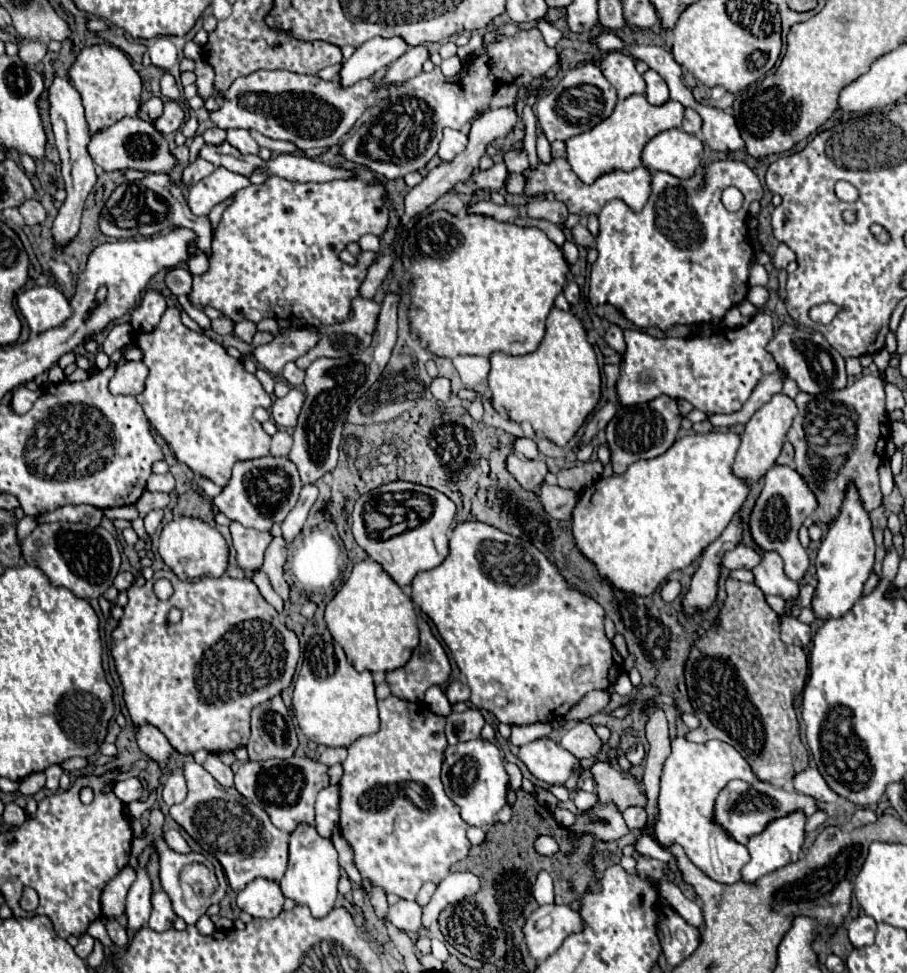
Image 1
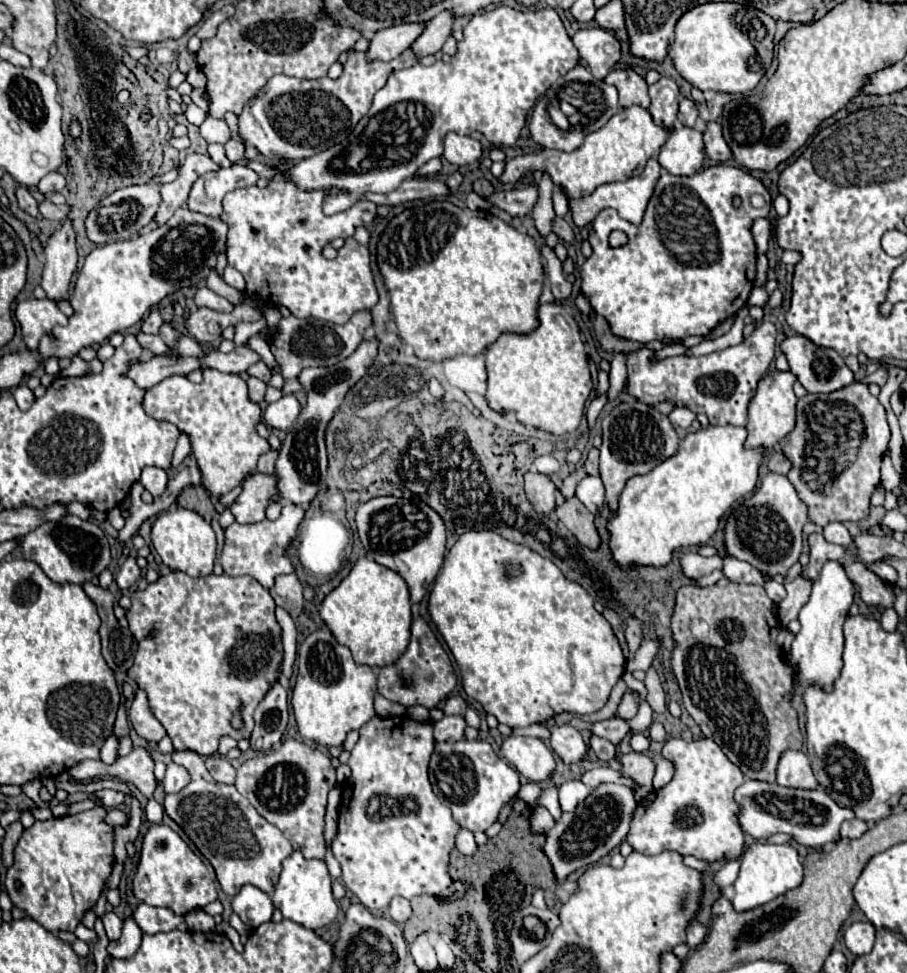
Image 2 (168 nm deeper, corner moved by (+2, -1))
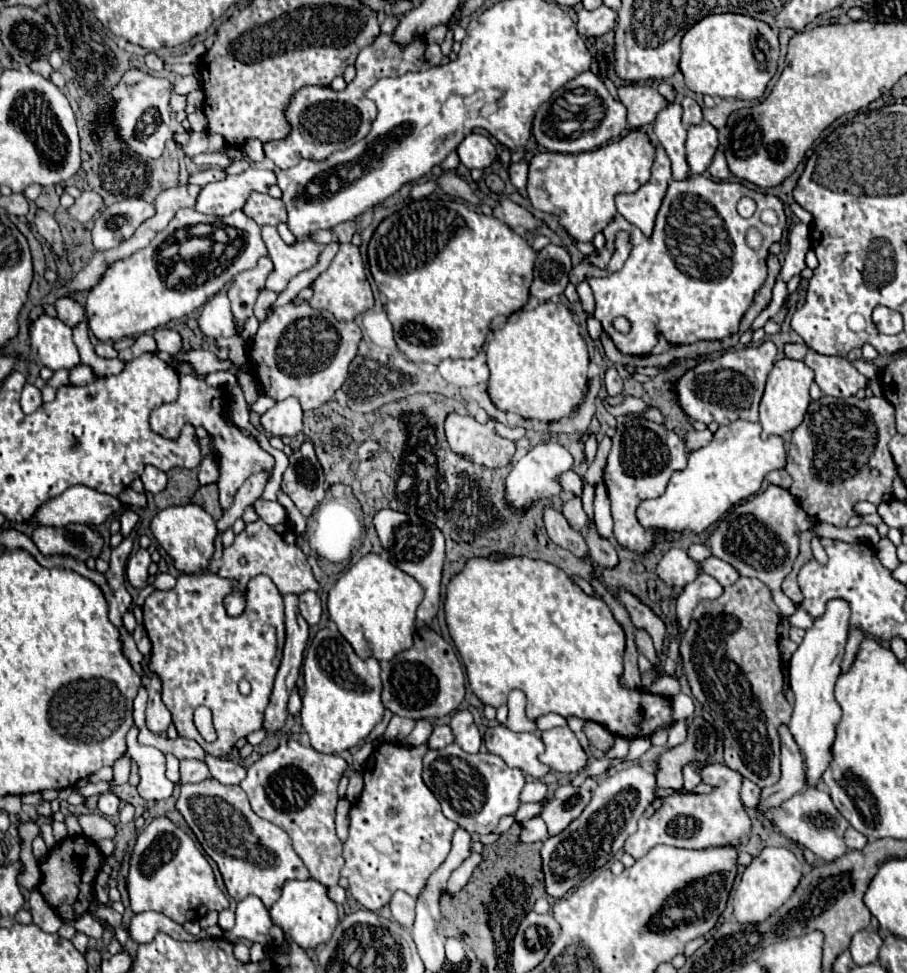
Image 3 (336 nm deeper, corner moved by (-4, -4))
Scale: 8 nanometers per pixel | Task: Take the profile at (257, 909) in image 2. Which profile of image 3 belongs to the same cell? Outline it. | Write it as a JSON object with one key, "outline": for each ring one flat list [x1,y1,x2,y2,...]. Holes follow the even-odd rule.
{"outline":[[250,895,246,899,242,899,236,907,236,925,232,931,226,933,226,939,236,939,236,937,244,937,250,939,254,943,268,943,268,933,272,927,272,917,270,911,264,907,264,903]]}

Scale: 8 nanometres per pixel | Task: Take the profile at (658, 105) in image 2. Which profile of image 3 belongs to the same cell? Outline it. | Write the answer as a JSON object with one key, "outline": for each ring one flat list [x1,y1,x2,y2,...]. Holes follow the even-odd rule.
{"outline":[[668,101,668,105,656,115,656,121,652,123,652,135,666,149,666,153,672,161,674,179,684,179,690,175,688,163,686,163,686,151,684,151,686,129,682,127,680,117,682,117,680,103]]}

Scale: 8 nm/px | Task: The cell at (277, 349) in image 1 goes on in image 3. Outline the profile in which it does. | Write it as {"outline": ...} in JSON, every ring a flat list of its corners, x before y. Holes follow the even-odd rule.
{"outline":[[190,349,190,351,180,351,176,355,172,355,172,361,168,363,172,369,178,371,180,363,190,363,196,375,208,375,214,371,228,371,234,367,234,363,230,359,218,359,216,353,212,351,204,351,204,349]]}

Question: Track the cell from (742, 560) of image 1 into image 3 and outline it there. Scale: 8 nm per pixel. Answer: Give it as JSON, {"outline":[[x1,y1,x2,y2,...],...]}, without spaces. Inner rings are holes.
{"outline":[[670,549,658,563,656,571,658,577,676,591,680,591,686,583,692,583,702,573,700,565,684,549]]}

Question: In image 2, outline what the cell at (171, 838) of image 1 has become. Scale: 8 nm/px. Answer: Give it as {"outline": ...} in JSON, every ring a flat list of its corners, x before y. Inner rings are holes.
{"outline":[[164,824,150,826,144,836,140,862,132,880,132,894,150,906,168,908,178,916,186,916,190,910,204,908,218,898,210,872,202,860,170,826]]}

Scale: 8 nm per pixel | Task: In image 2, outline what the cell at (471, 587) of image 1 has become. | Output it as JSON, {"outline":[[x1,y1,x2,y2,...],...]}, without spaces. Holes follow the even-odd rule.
{"outline":[[472,530,472,532,466,532,458,538,458,542,452,546,452,550,448,552,448,556,444,560,444,566,442,566,440,574,436,576,436,582,434,582,430,600,428,600,428,610,430,610,430,616,432,616,434,624,438,626,440,634,442,634,442,638,446,640,448,648,454,654,464,692,470,698,474,698,476,702,480,702,482,708,488,714,494,714,498,718,498,722,508,724,510,728,544,722,544,720,556,716,560,712,592,714,592,712,600,710,606,704,612,686,620,678,620,664,624,662,622,660,622,648,618,644,618,638,614,636,614,630,612,630,610,622,600,612,596,612,594,598,582,586,578,586,578,582,568,580,552,560,542,558,540,554,530,550,528,546,514,544,514,542,498,536,496,532,490,532,490,530,474,532]]}

